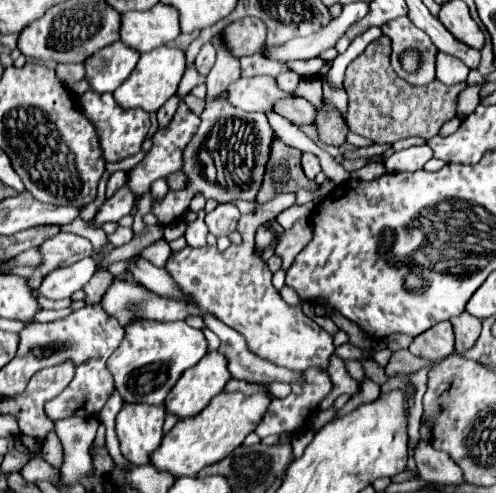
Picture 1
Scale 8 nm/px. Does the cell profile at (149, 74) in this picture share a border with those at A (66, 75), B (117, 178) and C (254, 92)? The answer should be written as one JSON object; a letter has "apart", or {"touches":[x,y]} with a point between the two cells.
{"A":"apart","B":"apart","C":"apart"}

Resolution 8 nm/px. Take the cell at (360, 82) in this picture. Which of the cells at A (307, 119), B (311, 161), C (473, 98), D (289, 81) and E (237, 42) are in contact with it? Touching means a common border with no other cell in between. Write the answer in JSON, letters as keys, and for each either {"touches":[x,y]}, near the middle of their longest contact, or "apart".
{"A":"apart","B":"apart","C":{"touches":[456,99]},"D":"apart","E":"apart"}

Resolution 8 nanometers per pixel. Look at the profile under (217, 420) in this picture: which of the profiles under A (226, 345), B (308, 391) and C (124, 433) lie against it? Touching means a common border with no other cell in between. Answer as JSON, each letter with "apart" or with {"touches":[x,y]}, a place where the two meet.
{"A":{"touches":[246,380]},"B":{"touches":[264,414]},"C":{"touches":[154,449]}}

